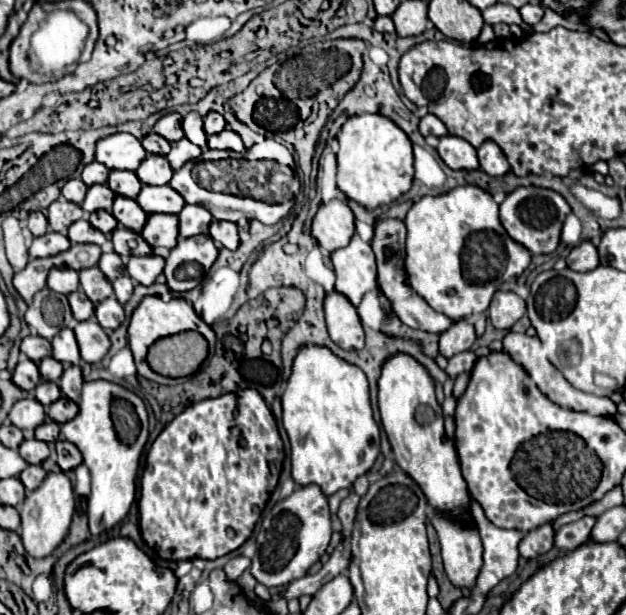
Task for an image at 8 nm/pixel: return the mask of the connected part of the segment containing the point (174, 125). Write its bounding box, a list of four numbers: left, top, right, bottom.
[154,113,184,141]

